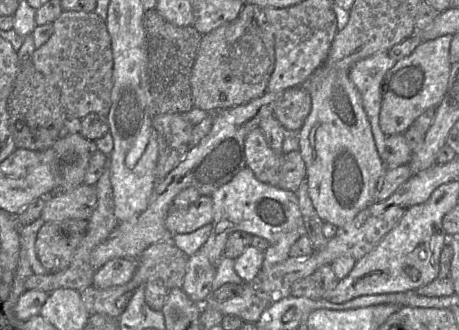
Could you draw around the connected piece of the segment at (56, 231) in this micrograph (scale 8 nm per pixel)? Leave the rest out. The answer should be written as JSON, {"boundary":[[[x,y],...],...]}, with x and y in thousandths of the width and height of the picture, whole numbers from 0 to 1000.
{"boundary":[[[187,664],[96,676],[78,724],[78,767],[105,827],[146,815],[192,691]]]}

